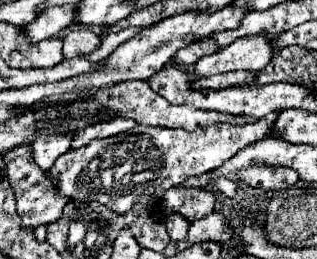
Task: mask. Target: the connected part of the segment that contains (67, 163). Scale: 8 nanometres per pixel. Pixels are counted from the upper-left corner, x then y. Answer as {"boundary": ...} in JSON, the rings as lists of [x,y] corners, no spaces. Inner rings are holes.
{"boundary":[[[267,114],[267,118],[261,118],[247,126],[213,124],[203,130],[195,130],[195,132],[147,126],[147,132],[129,132],[129,134],[119,134],[119,136],[103,138],[103,140],[91,140],[87,146],[83,146],[79,150],[69,150],[67,154],[59,156],[47,176],[57,180],[57,192],[69,200],[85,202],[89,198],[95,198],[99,204],[107,206],[115,214],[125,214],[137,202],[147,204],[147,196],[159,200],[169,188],[179,186],[187,178],[195,178],[195,176],[201,176],[201,174],[207,174],[207,172],[219,168],[225,160],[235,156],[241,148],[245,148],[257,140],[263,140],[267,136],[267,130],[271,128],[271,124],[275,124],[275,118],[277,118],[277,114]]]}

